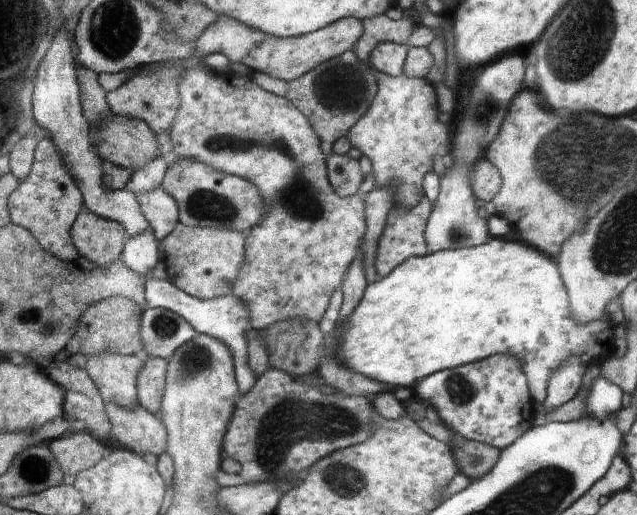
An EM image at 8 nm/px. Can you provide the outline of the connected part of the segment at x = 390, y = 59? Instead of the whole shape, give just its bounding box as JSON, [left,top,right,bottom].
[368,42,408,75]

